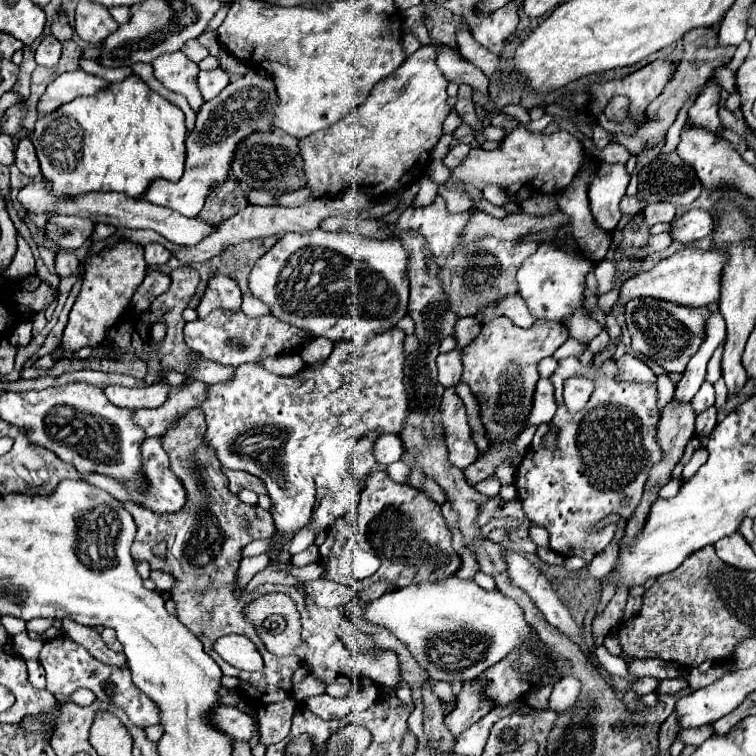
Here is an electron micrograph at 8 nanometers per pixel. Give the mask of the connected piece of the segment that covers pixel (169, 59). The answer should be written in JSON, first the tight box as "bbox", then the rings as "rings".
{"bbox":[152,51,204,111],"rings":[[[182,51],[160,55],[160,59],[156,59],[152,65],[156,79],[166,89],[184,95],[190,107],[198,111],[198,107],[204,103],[200,89],[196,87],[196,75],[200,73],[200,67],[194,61],[190,61]]]}

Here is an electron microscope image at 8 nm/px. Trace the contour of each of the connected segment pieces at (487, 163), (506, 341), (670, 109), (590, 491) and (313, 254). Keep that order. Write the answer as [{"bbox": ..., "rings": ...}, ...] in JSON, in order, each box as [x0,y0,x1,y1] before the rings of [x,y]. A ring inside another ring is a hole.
[{"bbox":[452,125,584,193],"rings":[[[518,125],[494,151],[484,149],[470,149],[466,161],[458,165],[452,171],[454,179],[462,179],[472,183],[476,189],[482,189],[484,185],[498,185],[506,187],[512,183],[526,183],[534,191],[540,193],[554,193],[554,187],[560,191],[574,179],[574,175],[580,171],[584,161],[584,149],[582,143],[568,131],[556,131],[552,135],[542,133],[528,133],[524,125]]]},{"bbox":[462,317,568,441],"rings":[[[496,317],[482,325],[480,335],[464,349],[462,381],[480,401],[480,415],[490,441],[514,441],[522,433],[532,405],[534,385],[538,381],[536,363],[552,355],[566,339],[568,329],[562,323],[548,323],[546,319],[538,319],[534,327],[522,329],[508,317]]]},{"bbox":[616,27,736,157],"rings":[[[712,27],[688,31],[688,33],[684,35],[684,55],[682,55],[682,61],[680,61],[680,65],[678,65],[678,69],[676,69],[676,75],[674,75],[672,81],[664,87],[664,91],[660,93],[660,97],[654,99],[654,101],[648,105],[648,109],[646,109],[646,123],[644,123],[634,135],[616,135],[616,139],[620,139],[618,143],[622,143],[622,145],[630,151],[630,155],[634,155],[634,157],[638,157],[642,151],[652,151],[652,149],[656,149],[656,147],[660,145],[660,141],[664,139],[666,131],[668,131],[668,129],[672,127],[672,123],[676,121],[678,111],[684,107],[684,103],[686,103],[690,97],[698,95],[700,85],[706,85],[708,79],[712,77],[714,69],[720,67],[720,65],[724,65],[726,61],[730,61],[732,55],[734,55],[734,51],[736,51],[736,47],[732,47],[732,45],[726,45],[726,47],[720,45],[718,33],[716,33]]]},{"bbox":[514,355,662,563],"rings":[[[580,355],[558,361],[558,367],[550,377],[558,405],[552,419],[552,425],[560,429],[558,451],[550,453],[542,449],[542,437],[548,431],[548,423],[538,425],[532,445],[526,449],[514,475],[524,515],[532,525],[548,529],[552,551],[566,557],[580,555],[588,563],[608,547],[618,529],[616,523],[606,523],[602,529],[596,529],[596,525],[612,513],[628,521],[642,499],[648,471],[662,459],[656,441],[660,421],[656,387],[652,387],[652,383],[616,381],[614,375],[606,375],[606,371],[610,373],[604,365],[596,367],[594,361],[584,365]],[[572,375],[596,379],[590,401],[578,413],[570,413],[562,399],[562,383]],[[622,497],[630,499],[626,507],[620,505]]]},{"bbox":[248,231,408,341],"rings":[[[308,231],[308,233],[288,233],[284,237],[280,237],[252,267],[252,273],[248,277],[248,289],[252,291],[254,297],[258,297],[260,301],[264,301],[272,315],[282,319],[284,323],[290,323],[298,329],[308,331],[312,337],[326,337],[330,341],[340,341],[340,339],[358,339],[358,337],[372,337],[374,333],[380,331],[388,331],[392,329],[408,311],[408,251],[402,245],[402,241],[398,237],[388,237],[388,239],[372,239],[372,237],[364,237],[364,235],[356,235],[356,233],[348,233],[348,231]]]}]

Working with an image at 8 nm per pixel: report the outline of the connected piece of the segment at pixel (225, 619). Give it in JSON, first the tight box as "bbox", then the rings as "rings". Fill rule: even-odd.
{"bbox":[124,407,300,705],"rings":[[[194,407],[180,417],[180,423],[176,423],[176,427],[168,429],[160,437],[164,451],[168,451],[172,473],[184,483],[188,503],[184,505],[184,509],[164,515],[154,515],[149,509],[134,503],[126,503],[124,509],[134,517],[138,527],[136,539],[132,543],[132,557],[146,559],[150,561],[152,569],[172,573],[178,579],[178,583],[170,591],[176,603],[178,619],[194,635],[198,635],[198,639],[204,643],[206,653],[220,665],[224,675],[234,675],[242,679],[240,691],[244,699],[248,699],[254,705],[258,705],[258,701],[266,701],[266,705],[270,705],[290,697],[290,679],[292,673],[300,667],[300,659],[296,655],[278,657],[266,649],[256,625],[248,623],[244,615],[244,607],[250,601],[254,601],[256,594],[240,593],[234,585],[234,575],[242,559],[242,547],[254,539],[270,537],[274,533],[274,523],[268,511],[260,509],[258,505],[246,505],[228,491],[228,479],[224,479],[222,465],[216,459],[216,451],[212,451],[212,447],[208,447],[208,441],[204,439],[204,431],[204,415],[200,415],[200,409]],[[244,521],[248,521],[250,525],[244,527]],[[160,541],[166,543],[166,557],[156,557],[152,553],[154,545],[158,545]],[[230,633],[254,635],[254,645],[264,657],[264,669],[260,673],[246,673],[228,665],[212,649],[218,635]]]}

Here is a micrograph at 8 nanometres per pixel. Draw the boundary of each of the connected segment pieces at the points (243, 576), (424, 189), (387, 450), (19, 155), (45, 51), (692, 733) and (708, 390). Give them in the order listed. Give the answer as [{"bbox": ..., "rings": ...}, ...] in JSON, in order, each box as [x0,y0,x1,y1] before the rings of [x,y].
[{"bbox":[236,554,270,588],"rings":[[[266,554],[243,558],[236,575],[237,587],[245,588],[256,573],[265,569],[269,562],[270,559]]]},{"bbox":[412,179,436,207],"rings":[[[424,179],[424,185],[420,187],[416,199],[412,201],[412,207],[426,207],[434,201],[434,197],[436,197],[436,185],[430,179]]]},{"bbox":[374,435,402,465],"rings":[[[380,435],[374,441],[374,459],[376,463],[382,465],[390,465],[394,461],[398,461],[402,455],[402,441],[398,435]]]},{"bbox":[16,137,40,179],"rings":[[[30,137],[20,139],[18,149],[16,149],[16,165],[24,175],[28,175],[32,179],[40,175],[40,161],[36,157],[36,149],[34,149]]]},{"bbox":[36,35,62,67],"rings":[[[46,35],[36,49],[36,63],[44,67],[54,67],[60,59],[62,43],[54,35]]]},{"bbox":[676,725,712,747],"rings":[[[708,725],[708,727],[696,727],[696,729],[688,729],[688,731],[678,731],[678,735],[676,735],[676,741],[682,741],[684,745],[694,745],[694,747],[698,747],[698,745],[702,745],[708,737],[712,737],[712,727]]]},{"bbox":[692,381,714,413],"rings":[[[704,381],[700,391],[692,399],[692,407],[694,407],[696,413],[700,413],[700,411],[704,411],[704,409],[708,409],[712,405],[714,405],[714,387],[712,387],[712,383]]]}]

